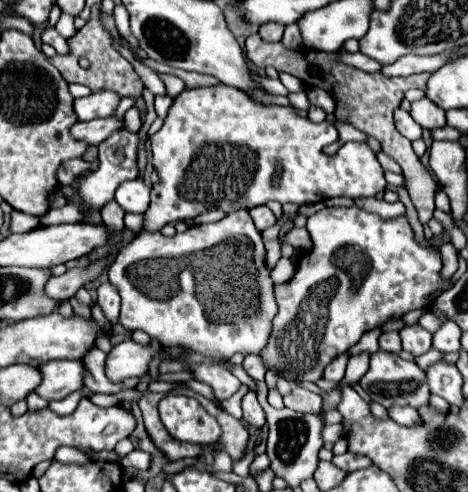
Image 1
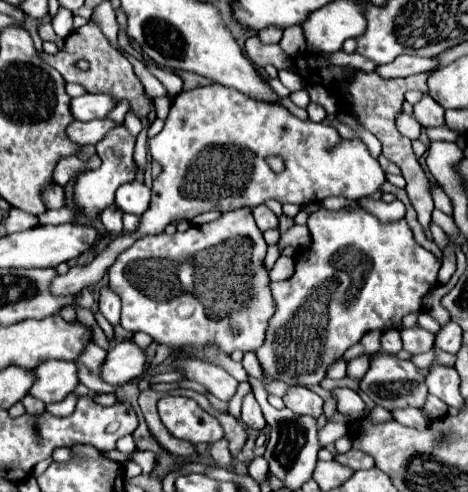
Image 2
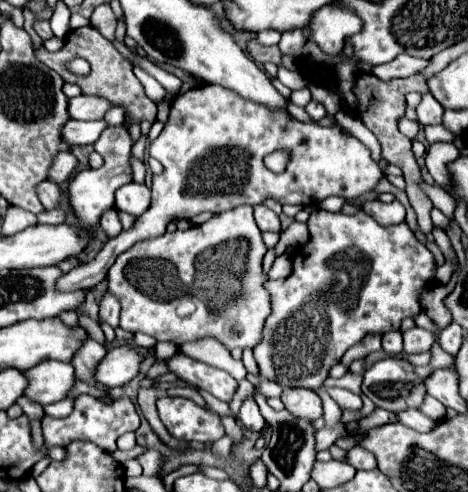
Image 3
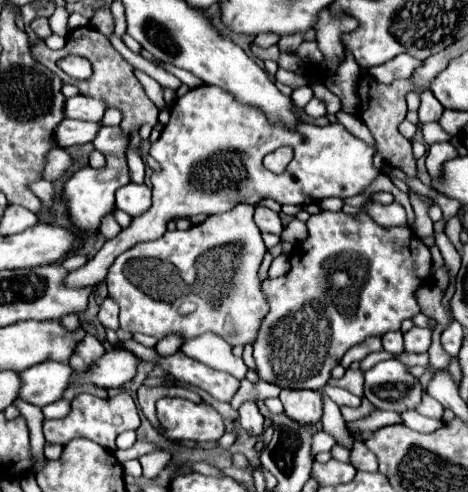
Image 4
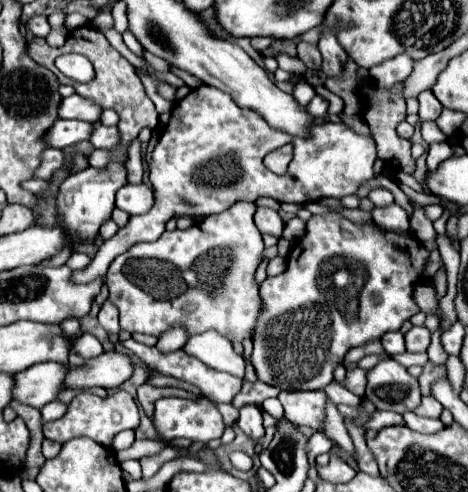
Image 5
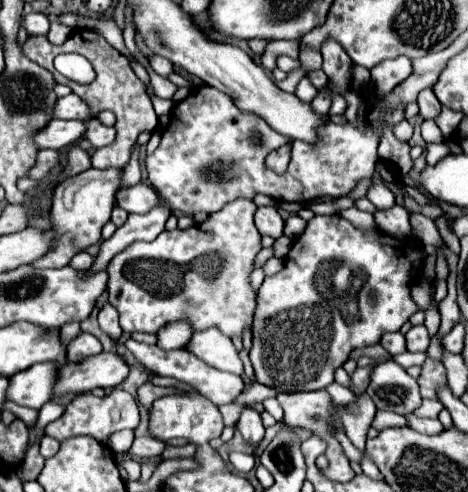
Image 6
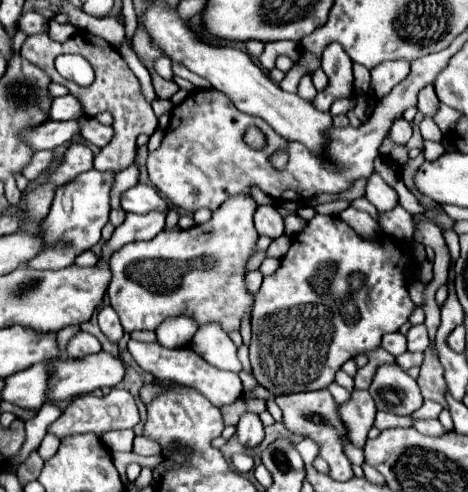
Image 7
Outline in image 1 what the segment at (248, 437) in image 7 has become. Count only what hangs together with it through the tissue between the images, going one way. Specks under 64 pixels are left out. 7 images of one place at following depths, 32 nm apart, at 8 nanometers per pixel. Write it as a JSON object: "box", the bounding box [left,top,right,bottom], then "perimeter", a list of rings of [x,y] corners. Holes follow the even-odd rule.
{"box":[242,390,266,428],"perimeter":[[[250,390],[244,398],[242,398],[242,420],[254,428],[262,428],[266,424],[266,418],[264,418],[264,410],[260,408],[258,400],[256,400],[256,394]]]}

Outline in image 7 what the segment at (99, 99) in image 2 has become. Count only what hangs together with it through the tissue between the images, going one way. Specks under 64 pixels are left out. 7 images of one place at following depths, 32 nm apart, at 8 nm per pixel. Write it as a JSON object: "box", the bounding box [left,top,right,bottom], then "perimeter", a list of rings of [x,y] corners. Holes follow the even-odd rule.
{"box":[50,96,82,120],"perimeter":[[[62,96],[62,98],[54,98],[52,100],[52,108],[50,108],[50,120],[78,120],[82,118],[82,106],[74,96]]]}

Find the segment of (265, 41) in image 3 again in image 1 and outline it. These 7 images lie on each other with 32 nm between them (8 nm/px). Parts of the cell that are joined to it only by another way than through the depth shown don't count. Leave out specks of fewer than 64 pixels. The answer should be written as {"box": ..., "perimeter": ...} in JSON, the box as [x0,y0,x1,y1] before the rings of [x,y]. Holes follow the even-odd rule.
{"box":[259,22,285,42],"perimeter":[[[270,22],[259,28],[259,34],[267,42],[278,42],[282,39],[285,26],[282,24]]]}

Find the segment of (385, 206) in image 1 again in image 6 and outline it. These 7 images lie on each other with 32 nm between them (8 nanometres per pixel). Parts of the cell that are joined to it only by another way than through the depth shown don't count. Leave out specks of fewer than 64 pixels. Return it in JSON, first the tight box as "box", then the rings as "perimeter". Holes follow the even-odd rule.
{"box":[374,206,412,238],"perimeter":[[[392,206],[388,210],[378,210],[374,214],[376,224],[382,232],[400,236],[400,238],[410,238],[412,236],[412,226],[410,226],[410,214],[402,206]]]}

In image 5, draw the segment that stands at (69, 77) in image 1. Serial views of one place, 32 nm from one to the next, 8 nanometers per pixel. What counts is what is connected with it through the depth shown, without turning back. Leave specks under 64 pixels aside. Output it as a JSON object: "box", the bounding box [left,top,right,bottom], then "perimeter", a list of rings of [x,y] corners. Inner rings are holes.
{"box":[26,26,158,168],"perimeter":[[[82,26],[82,28],[76,28],[76,34],[68,34],[66,38],[66,44],[60,46],[60,48],[52,48],[48,46],[48,42],[44,38],[34,38],[26,44],[26,52],[32,60],[36,60],[40,66],[52,70],[56,74],[56,78],[60,80],[60,84],[70,84],[76,94],[80,94],[82,98],[86,100],[92,100],[94,104],[100,104],[100,108],[112,108],[118,116],[120,116],[120,122],[118,122],[118,130],[120,130],[120,144],[108,152],[104,150],[94,150],[90,154],[90,166],[92,168],[106,168],[112,160],[120,160],[120,164],[124,164],[128,160],[128,146],[132,144],[132,140],[138,136],[138,132],[142,128],[156,128],[158,126],[158,114],[154,110],[154,104],[152,100],[146,96],[144,92],[144,86],[140,82],[140,78],[136,76],[136,70],[134,66],[124,58],[120,56],[120,52],[116,52],[108,40],[104,38],[102,32],[96,32],[96,28],[90,28],[90,26]],[[66,52],[76,52],[76,54],[82,54],[86,56],[94,70],[96,70],[96,76],[92,82],[88,84],[80,84],[80,82],[74,82],[70,78],[66,78],[56,66],[54,66],[54,58],[60,56],[60,54],[66,54]]]}

